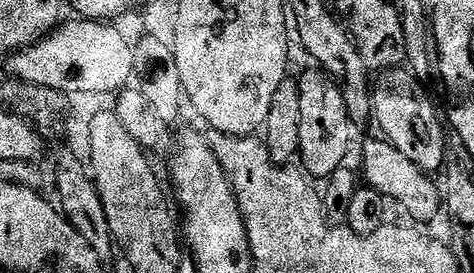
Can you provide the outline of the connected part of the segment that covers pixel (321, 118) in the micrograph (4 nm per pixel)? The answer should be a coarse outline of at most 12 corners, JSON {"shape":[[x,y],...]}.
{"shape":[[300,76],[299,152],[324,181],[346,162],[351,120],[337,83]]}

